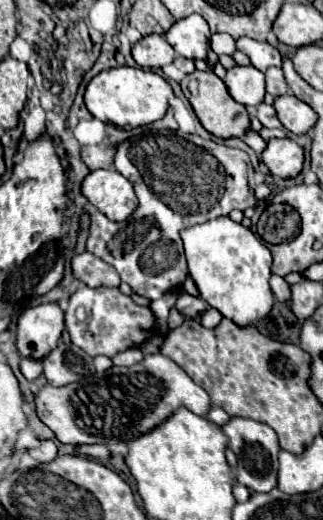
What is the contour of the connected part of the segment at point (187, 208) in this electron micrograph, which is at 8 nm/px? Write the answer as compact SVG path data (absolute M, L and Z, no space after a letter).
M150 131L140 137L130 137L122 141L114 155L114 167L120 175L124 175L136 191L138 207L136 211L124 221L108 221L106 215L98 211L90 211L90 233L86 241L86 251L94 253L98 259L112 265L124 283L132 287L134 293L158 299L164 293L182 287L188 269L184 259L184 249L180 243L180 229L186 229L196 223L210 221L220 215L228 215L232 209L244 211L246 207L254 205L252 191L248 187L248 155L240 149L226 147L216 141L202 139L200 135L184 135L180 131Z

